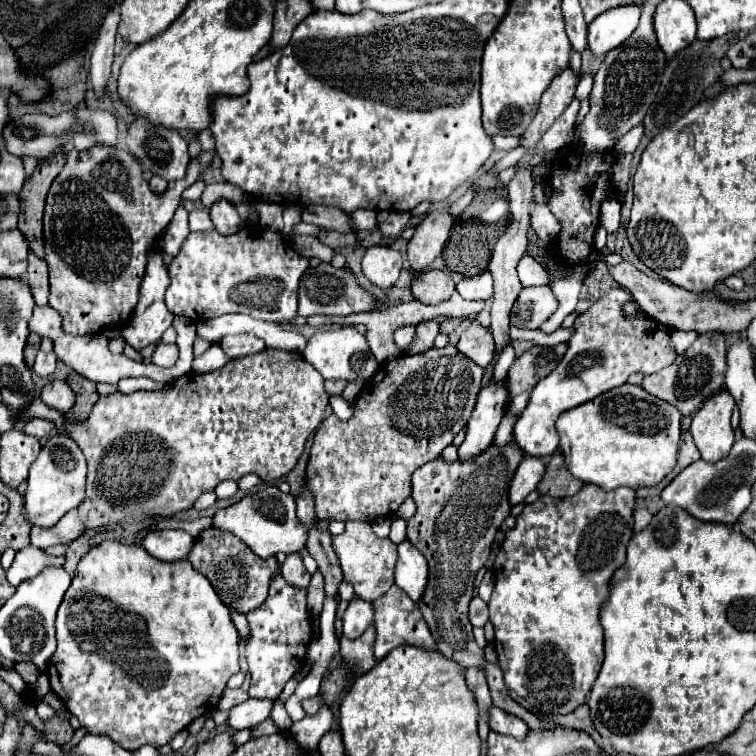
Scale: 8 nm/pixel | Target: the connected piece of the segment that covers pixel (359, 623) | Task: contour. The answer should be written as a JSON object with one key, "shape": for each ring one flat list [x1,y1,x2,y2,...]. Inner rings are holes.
{"shape":[[356,598,348,604,342,616,342,630,346,638,358,638,374,620,374,606,370,600]]}

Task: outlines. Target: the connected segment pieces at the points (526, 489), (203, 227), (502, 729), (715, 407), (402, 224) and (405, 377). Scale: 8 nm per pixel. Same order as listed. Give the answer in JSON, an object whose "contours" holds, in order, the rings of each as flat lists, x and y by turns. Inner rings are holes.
{"contours":[[[522,458,522,462,518,464,516,474,512,476,512,482,510,482,510,490,508,490,510,506,520,504,532,490,536,490,538,480,542,480,542,472,544,472,542,460]],[[206,208,190,212,190,230,192,232,212,232,212,230,216,230,212,220,210,220,210,212]],[[496,706,490,708,488,726,490,726,490,730,494,730,498,734,508,734,508,736,514,736,514,738,520,738,520,740,528,732,528,726,518,716,506,714,504,710,500,710]],[[722,390,710,396,694,414,690,432,702,454,702,460,718,462,730,452,734,444,734,430,730,426,734,406,734,398]],[[390,212,388,220,380,224,380,232,386,236,400,234,406,228,408,220,410,220,410,212]],[[444,346,444,348,430,348,426,352,420,352,420,354,414,354,414,356,398,356,394,360,388,360,384,364,380,364,376,376,372,380,368,380,362,388,362,392,358,394,356,398,356,408,354,408,354,416,350,420,340,420,336,418,334,414,328,416,326,420,322,420,322,424,318,426,316,434,314,434,314,442,312,442,312,450,310,450,310,460,306,464,306,486,308,490,312,492,314,496,314,512,316,512,316,518,324,520,324,518,330,518,330,520,366,520,366,522,372,522,376,518,382,518,382,516,392,516,398,512,400,504,410,496,412,492,412,474,416,468,420,468,422,464,430,462,430,460,436,460,440,458,440,452,452,442,452,438,466,426,466,420,470,418,472,410,474,410,474,404,476,404,476,396,478,396,478,390,480,390,480,380,482,380,482,368,468,360,466,356,462,356,456,346]]]}

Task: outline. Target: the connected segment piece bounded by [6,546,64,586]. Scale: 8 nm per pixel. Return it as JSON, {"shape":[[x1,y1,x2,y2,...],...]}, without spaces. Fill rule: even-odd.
{"shape":[[28,546,20,552,16,552,16,558,12,562,12,566,8,568,8,582,12,586,18,586,20,582,34,578,38,572,42,572,42,568,46,566,62,566,64,558,62,556,46,556,40,548,36,546]]}

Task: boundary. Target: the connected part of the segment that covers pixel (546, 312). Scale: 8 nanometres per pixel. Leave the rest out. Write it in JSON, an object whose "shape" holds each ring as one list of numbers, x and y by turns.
{"shape":[[548,284,524,288,512,308,512,326,536,330,556,312,556,308,558,300]]}

